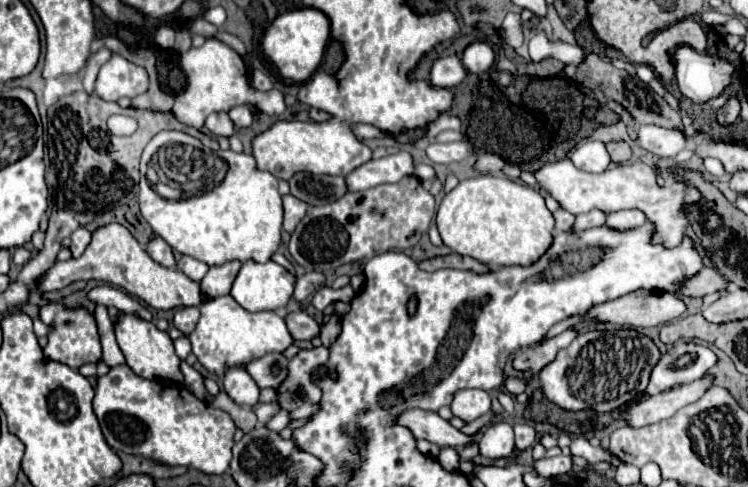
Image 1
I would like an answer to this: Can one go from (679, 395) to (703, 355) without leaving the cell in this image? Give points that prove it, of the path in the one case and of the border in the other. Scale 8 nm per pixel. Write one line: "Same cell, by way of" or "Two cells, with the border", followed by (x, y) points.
Two cells, with the border (647, 396), (660, 394), (660, 392), (669, 390), (677, 385), (691, 384), (707, 376)

